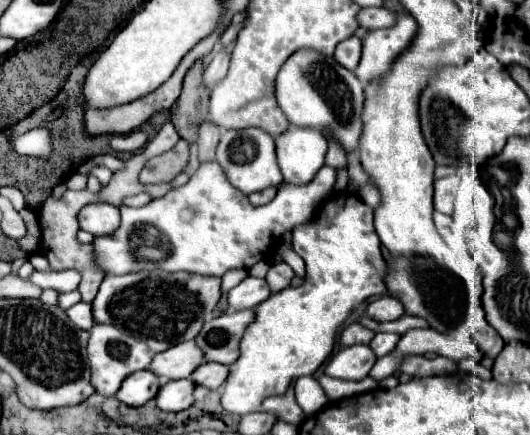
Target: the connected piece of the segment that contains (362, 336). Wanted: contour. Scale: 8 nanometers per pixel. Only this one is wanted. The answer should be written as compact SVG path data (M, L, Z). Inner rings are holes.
M352 324L348 328L342 330L342 336L340 336L340 342L342 346L352 346L352 344L370 344L370 340L374 338L376 334L372 330L368 330L366 326L362 324Z

